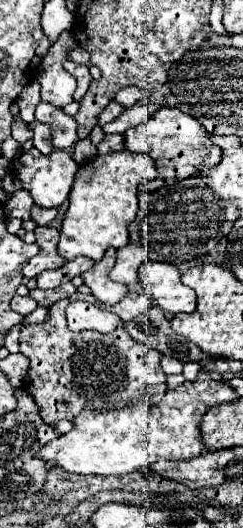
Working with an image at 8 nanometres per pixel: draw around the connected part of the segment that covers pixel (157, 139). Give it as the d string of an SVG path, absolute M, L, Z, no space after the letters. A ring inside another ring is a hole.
M160 108L158 112L150 114L142 124L130 128L124 134L124 144L130 152L148 154L156 162L156 168L164 170L164 178L154 180L154 188L160 188L164 184L176 184L192 176L198 168L212 168L220 162L222 156L220 148L210 142L208 132L202 128L202 124L176 108Z

